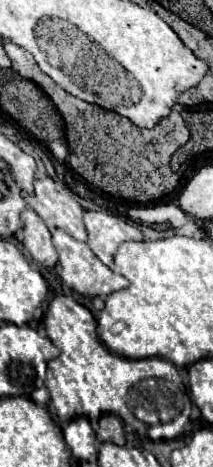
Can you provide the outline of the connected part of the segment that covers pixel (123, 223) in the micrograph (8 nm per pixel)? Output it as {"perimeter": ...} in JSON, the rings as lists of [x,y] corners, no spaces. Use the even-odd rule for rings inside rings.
{"perimeter":[[[86,211],[84,223],[88,229],[88,247],[108,267],[114,265],[114,255],[124,241],[142,241],[140,227],[132,225],[126,217],[116,217],[104,211]]]}

